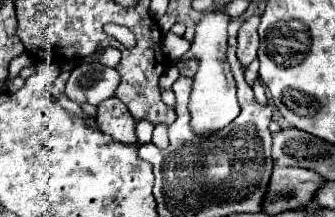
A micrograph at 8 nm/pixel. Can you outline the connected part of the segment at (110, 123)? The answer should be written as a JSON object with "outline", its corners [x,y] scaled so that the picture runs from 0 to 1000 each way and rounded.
{"outline":[[[343,442],[301,470],[290,516],[290,581],[307,618],[325,618],[361,664],[415,673],[403,627],[403,553],[373,479]]]}

